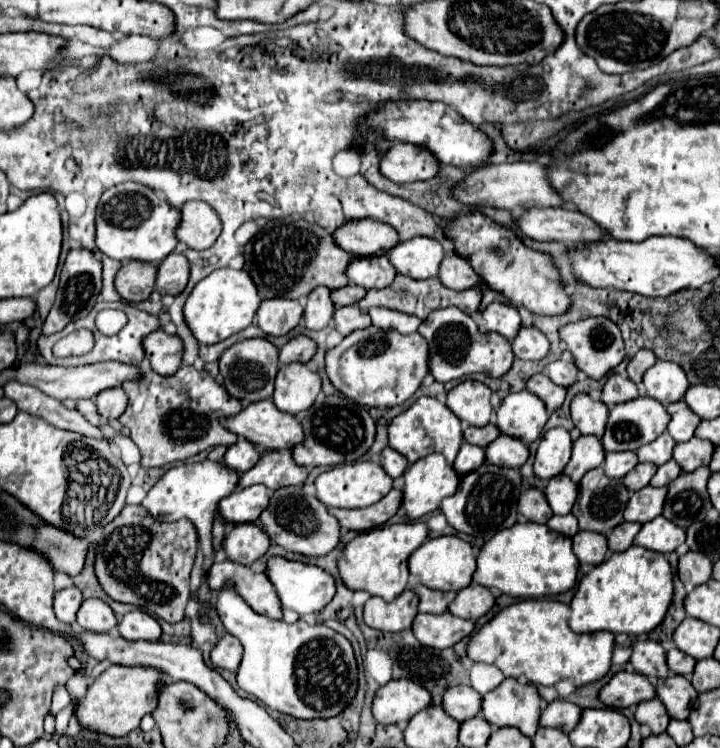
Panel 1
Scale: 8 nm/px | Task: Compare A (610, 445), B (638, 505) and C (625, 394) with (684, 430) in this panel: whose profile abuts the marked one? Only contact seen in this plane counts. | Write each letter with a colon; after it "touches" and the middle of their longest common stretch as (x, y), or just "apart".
A: touches (669, 418)
B: apart
C: apart

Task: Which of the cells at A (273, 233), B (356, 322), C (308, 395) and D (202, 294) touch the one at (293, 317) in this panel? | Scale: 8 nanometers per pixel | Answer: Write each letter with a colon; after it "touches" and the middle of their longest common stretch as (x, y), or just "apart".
A: touches (283, 297)
B: apart
C: apart
D: touches (257, 309)

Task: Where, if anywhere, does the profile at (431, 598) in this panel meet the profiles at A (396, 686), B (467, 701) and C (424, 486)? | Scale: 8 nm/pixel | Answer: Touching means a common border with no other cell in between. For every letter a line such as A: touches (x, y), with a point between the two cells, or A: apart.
A: apart
B: apart
C: apart

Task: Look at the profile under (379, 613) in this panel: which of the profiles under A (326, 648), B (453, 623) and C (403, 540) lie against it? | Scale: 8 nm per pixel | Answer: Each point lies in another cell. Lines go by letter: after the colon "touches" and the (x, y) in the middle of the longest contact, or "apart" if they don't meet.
A: apart
B: touches (414, 620)
C: touches (393, 599)

